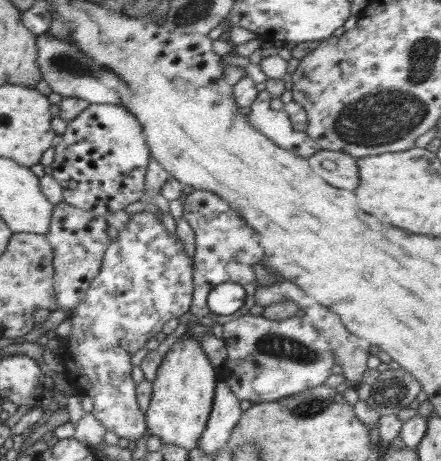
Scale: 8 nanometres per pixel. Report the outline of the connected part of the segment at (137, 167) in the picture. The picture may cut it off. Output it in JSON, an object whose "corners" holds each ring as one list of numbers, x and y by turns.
{"corners":[[120,103,90,104,72,121,67,122,67,128,61,135,62,141,54,147,54,162,50,167,52,178,62,187,64,202,105,217,109,212,124,210,131,203,145,199,145,176,151,159,150,149,140,122]]}

